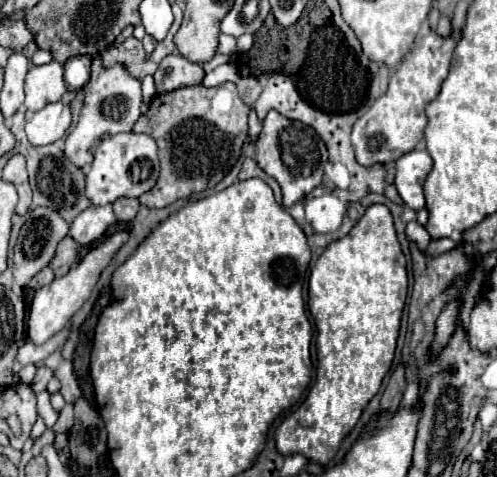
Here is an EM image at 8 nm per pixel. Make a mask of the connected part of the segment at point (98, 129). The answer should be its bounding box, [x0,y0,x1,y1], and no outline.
[65,55,141,169]

